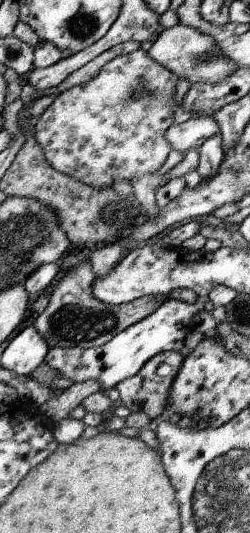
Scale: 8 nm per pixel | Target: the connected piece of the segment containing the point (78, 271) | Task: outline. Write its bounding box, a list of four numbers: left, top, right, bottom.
[33,259,158,349]

